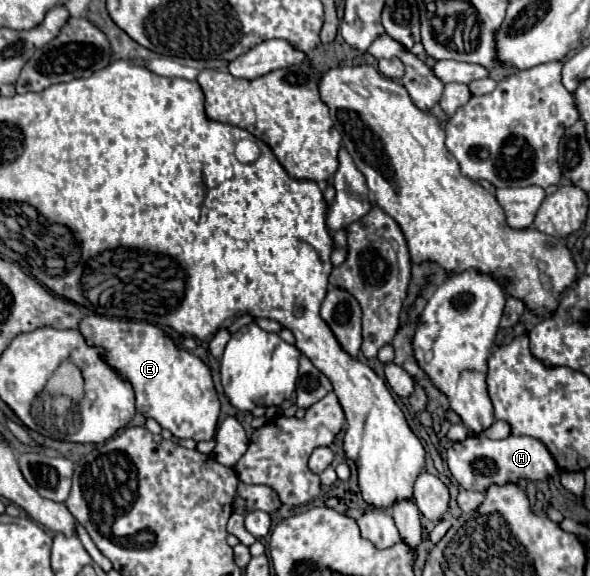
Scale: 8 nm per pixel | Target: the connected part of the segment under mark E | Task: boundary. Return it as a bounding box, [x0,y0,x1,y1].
[79,313,221,441]

